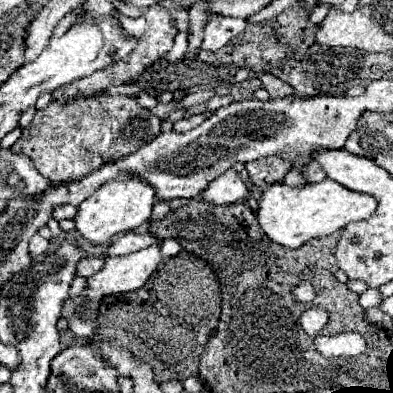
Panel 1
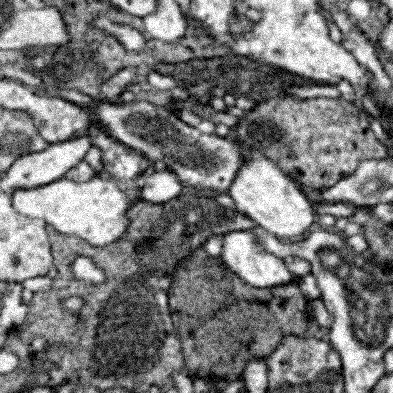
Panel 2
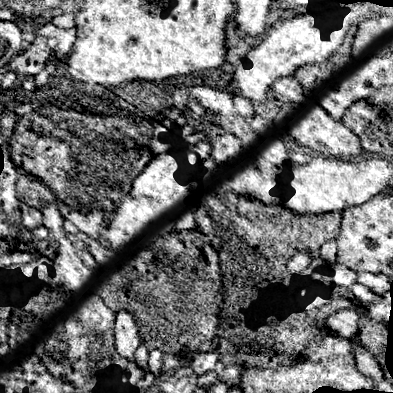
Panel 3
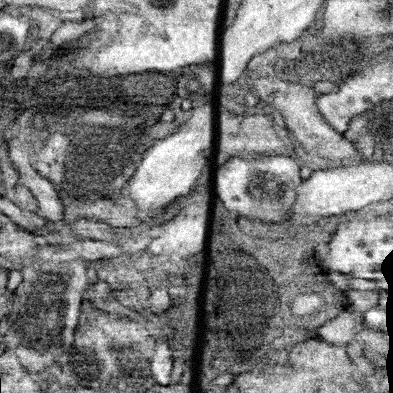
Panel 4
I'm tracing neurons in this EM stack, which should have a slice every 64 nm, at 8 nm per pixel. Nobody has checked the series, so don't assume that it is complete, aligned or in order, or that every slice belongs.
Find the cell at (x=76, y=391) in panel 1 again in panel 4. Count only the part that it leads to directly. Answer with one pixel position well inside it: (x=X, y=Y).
(x=111, y=354)

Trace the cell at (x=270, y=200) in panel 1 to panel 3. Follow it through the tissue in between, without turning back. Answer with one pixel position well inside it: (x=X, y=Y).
(x=330, y=185)

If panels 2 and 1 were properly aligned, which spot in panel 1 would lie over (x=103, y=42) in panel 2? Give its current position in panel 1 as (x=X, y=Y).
(x=289, y=42)

